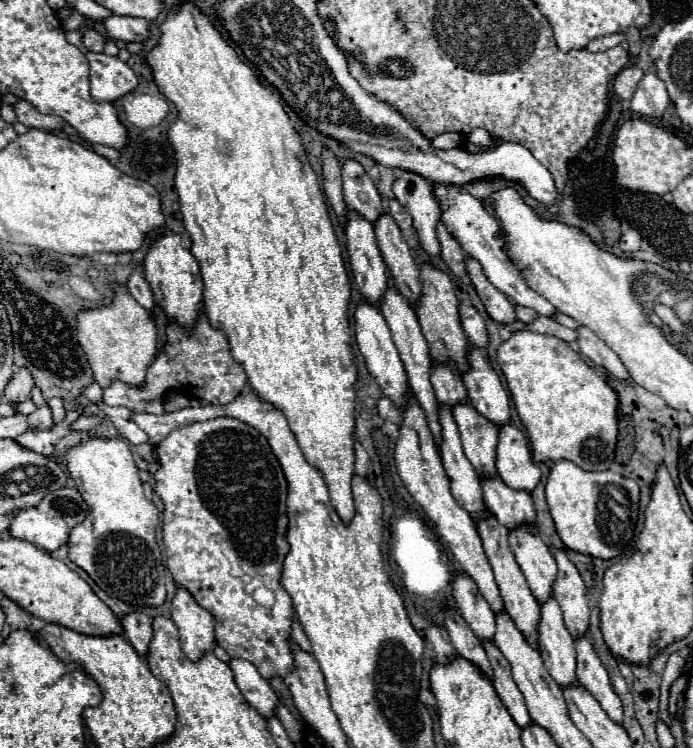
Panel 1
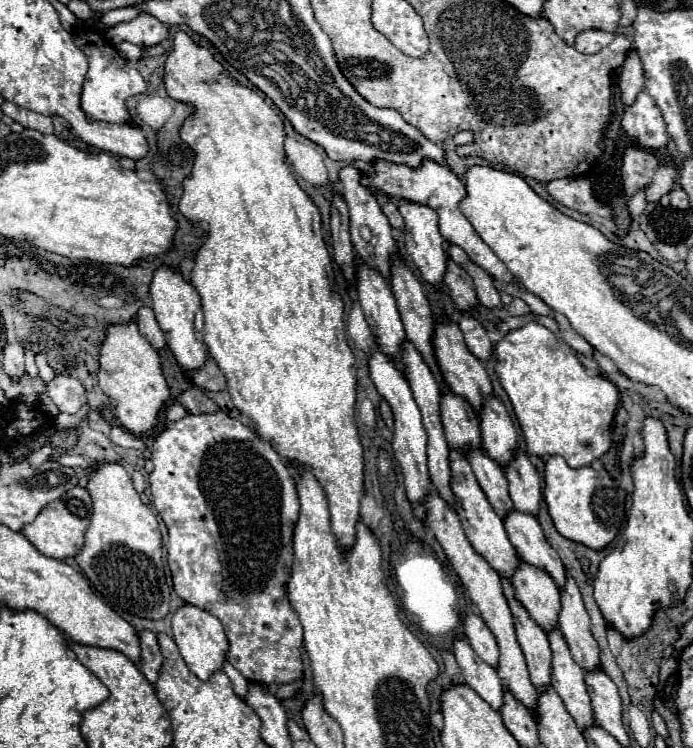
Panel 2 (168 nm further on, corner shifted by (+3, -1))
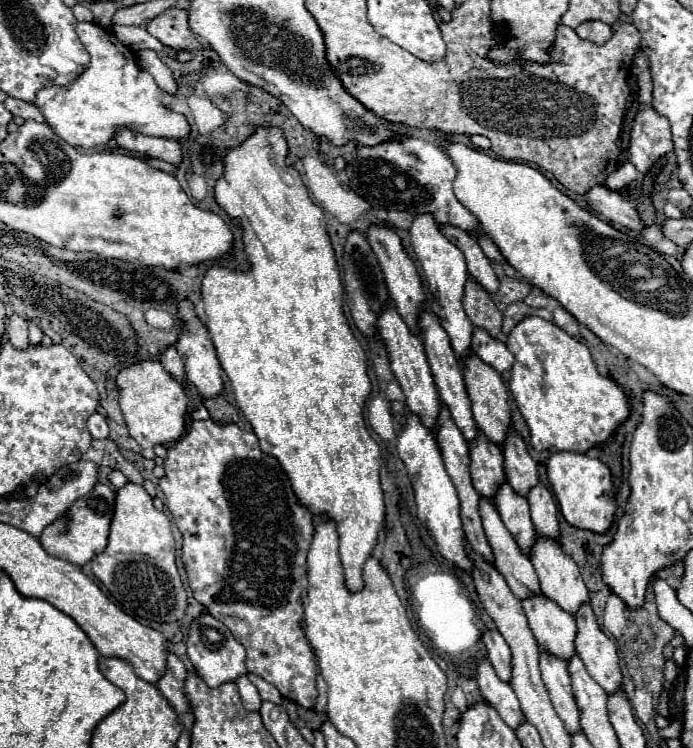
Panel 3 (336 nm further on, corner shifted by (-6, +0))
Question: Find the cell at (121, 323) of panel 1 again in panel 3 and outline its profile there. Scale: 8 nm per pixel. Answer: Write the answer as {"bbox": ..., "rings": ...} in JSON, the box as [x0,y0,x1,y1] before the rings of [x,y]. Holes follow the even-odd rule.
{"bbox":[117,360,187,458],"rings":[[[143,360],[117,374],[119,406],[131,438],[139,442],[145,458],[153,458],[155,444],[173,444],[185,430],[187,396],[181,384],[161,366],[159,360]]]}

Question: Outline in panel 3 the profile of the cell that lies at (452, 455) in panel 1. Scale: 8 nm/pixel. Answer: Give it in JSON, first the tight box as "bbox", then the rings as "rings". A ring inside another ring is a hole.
{"bbox":[479,496,541,600],"rings":[[[481,496],[481,498],[479,498],[479,514],[481,514],[481,518],[483,518],[483,530],[485,530],[487,542],[489,542],[491,550],[493,550],[493,564],[495,564],[495,568],[503,574],[503,578],[507,580],[511,592],[513,592],[519,600],[529,598],[529,596],[533,596],[533,594],[539,594],[541,588],[539,588],[539,580],[537,580],[535,568],[533,568],[531,560],[523,554],[523,550],[519,548],[519,544],[513,540],[511,532],[505,528],[505,524],[503,524],[503,520],[501,520],[501,516],[499,516],[495,504],[491,502],[491,498],[487,498],[487,496]]]}

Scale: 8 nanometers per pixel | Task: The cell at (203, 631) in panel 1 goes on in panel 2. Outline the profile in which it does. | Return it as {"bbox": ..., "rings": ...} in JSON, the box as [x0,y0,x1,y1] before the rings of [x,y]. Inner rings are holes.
{"bbox":[172,605,228,681],"rings":[[[184,605],[172,617],[172,631],[174,631],[174,641],[180,649],[180,655],[184,657],[188,669],[198,679],[208,681],[212,673],[222,669],[222,663],[226,661],[226,651],[228,651],[228,639],[224,635],[222,623],[214,615],[210,615],[200,607]]]}

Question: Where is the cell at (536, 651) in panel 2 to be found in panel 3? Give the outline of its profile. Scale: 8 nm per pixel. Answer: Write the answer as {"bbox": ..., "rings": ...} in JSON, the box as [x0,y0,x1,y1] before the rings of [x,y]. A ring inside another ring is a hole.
{"bbox":[539,652,581,732],"rings":[[[541,652],[539,662],[541,662],[541,678],[551,696],[555,712],[563,720],[567,732],[579,732],[581,730],[579,710],[577,710],[577,704],[573,698],[567,662],[549,652]]]}

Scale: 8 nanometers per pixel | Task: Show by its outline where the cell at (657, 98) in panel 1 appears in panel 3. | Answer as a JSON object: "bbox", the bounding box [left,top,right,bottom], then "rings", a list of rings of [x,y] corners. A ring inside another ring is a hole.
{"bbox":[629,108,673,174],"rings":[[[645,108],[637,112],[631,128],[629,142],[629,160],[635,168],[645,174],[657,158],[673,150],[671,124],[655,108]]]}

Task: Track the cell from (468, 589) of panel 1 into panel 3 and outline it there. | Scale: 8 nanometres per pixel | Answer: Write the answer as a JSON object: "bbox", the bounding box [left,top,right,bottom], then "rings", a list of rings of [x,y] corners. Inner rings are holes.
{"bbox":[481,630,511,682],"rings":[[[487,630],[487,632],[483,632],[481,640],[487,648],[489,662],[497,670],[497,676],[503,682],[509,682],[509,678],[511,678],[511,652],[509,652],[509,646],[503,640],[503,636],[497,630]]]}

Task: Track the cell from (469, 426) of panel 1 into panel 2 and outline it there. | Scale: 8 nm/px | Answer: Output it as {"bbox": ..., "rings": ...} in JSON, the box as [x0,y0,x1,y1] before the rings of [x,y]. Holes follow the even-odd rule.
{"bbox":[468,449,514,519],"rings":[[[482,449],[470,451],[468,463],[472,465],[472,471],[474,471],[482,491],[486,493],[490,505],[504,519],[504,513],[508,513],[508,509],[514,509],[512,499],[508,495],[508,481],[506,481],[504,469],[496,461],[492,461],[486,455],[486,451],[482,451]]]}

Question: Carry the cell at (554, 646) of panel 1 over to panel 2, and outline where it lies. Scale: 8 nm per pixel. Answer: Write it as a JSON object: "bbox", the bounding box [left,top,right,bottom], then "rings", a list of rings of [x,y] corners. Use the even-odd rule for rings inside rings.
{"bbox":[550,629,594,731],"rings":[[[554,629],[550,635],[550,647],[552,647],[552,689],[560,695],[564,701],[566,711],[572,715],[576,725],[584,731],[590,725],[594,725],[594,713],[590,705],[590,695],[586,691],[584,675],[586,671],[576,665],[576,661],[570,655],[570,649],[558,629]]]}

